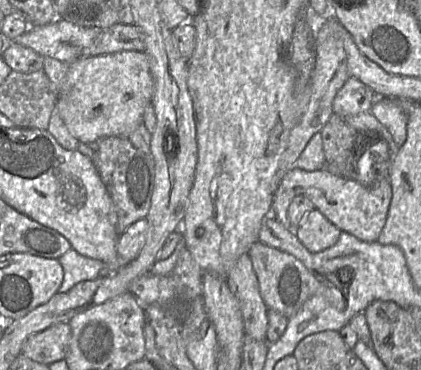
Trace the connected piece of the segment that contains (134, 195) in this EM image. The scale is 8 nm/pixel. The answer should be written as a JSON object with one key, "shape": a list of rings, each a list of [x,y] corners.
{"shape":[[[103,137],[95,142],[92,162],[115,204],[117,232],[121,235],[131,224],[147,217],[154,189],[154,158],[150,152],[135,148],[126,137]]]}

